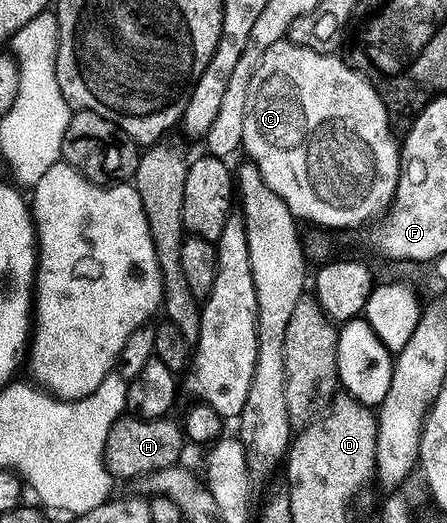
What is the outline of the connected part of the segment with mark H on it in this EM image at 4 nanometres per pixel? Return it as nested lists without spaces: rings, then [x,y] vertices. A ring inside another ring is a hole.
[[[124,414],[110,426],[104,450],[105,469],[117,481],[135,482],[139,476],[166,470],[181,463],[186,437],[183,427],[172,418],[162,420],[139,420],[131,414]]]

